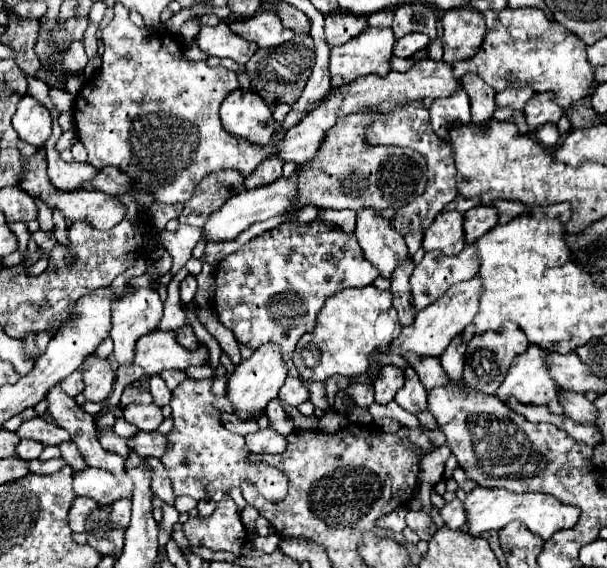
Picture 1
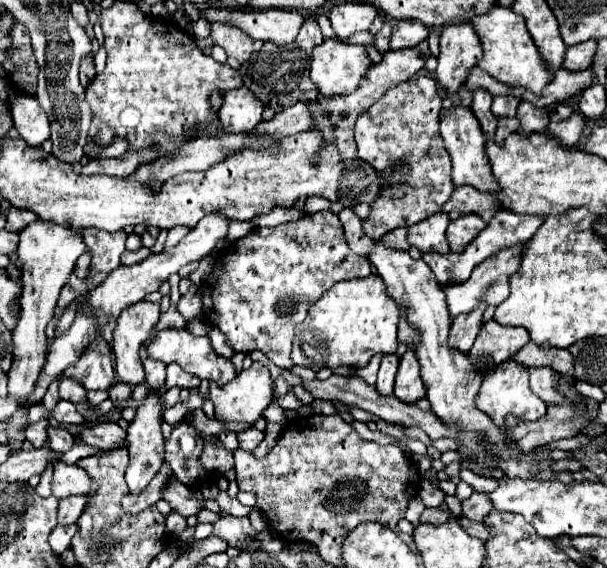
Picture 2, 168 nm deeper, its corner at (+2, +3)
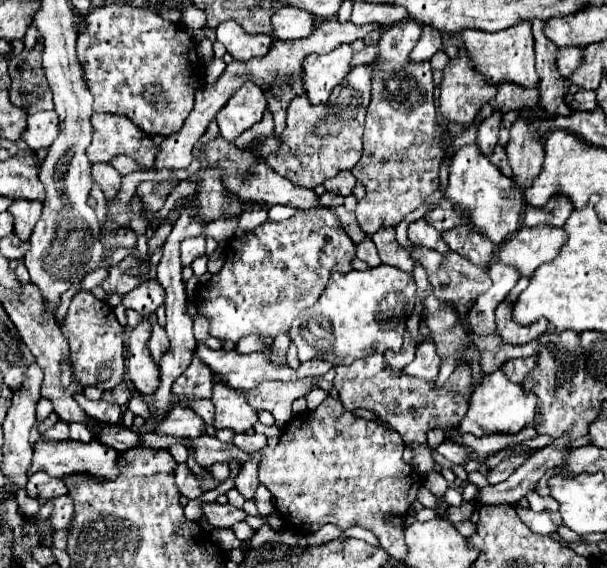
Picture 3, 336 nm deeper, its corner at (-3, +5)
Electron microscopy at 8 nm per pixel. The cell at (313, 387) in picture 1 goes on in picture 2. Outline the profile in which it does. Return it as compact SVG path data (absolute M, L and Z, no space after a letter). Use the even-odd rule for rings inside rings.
M331 210L307 214L297 222L279 224L275 228L253 228L237 242L231 242L221 252L221 260L219 256L215 258L213 270L207 278L207 294L211 298L209 304L205 304L207 320L225 334L235 352L261 350L275 366L289 370L293 366L289 358L293 328L305 320L309 306L315 304L323 296L323 292L329 290L335 282L365 278L369 274L371 264L351 252L345 242L339 218Z

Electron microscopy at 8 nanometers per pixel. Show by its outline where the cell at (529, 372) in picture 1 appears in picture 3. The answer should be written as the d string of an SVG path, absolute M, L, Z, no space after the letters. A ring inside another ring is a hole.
M496 370L488 376L484 376L482 386L478 386L478 390L474 390L468 412L466 412L464 420L458 424L458 430L470 432L474 436L484 436L490 432L516 434L534 420L536 402L538 402L538 398L534 398L532 392L524 392L524 388L520 384L512 384L502 370Z

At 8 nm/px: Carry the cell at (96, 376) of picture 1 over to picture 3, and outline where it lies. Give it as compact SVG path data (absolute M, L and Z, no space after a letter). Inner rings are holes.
M78 292L68 308L68 318L62 324L62 334L70 344L70 360L74 380L82 386L98 386L112 390L124 380L124 326L118 324L114 308L92 296L92 292Z

